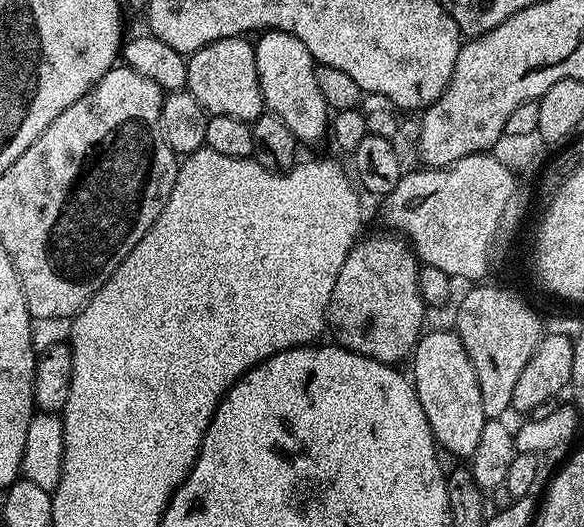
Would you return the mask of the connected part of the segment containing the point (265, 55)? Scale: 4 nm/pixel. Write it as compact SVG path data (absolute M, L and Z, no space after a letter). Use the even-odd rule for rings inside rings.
M278 29L262 32L256 38L253 50L266 110L283 119L283 123L291 127L291 135L295 135L298 142L321 141L324 137L326 140L331 129L331 110L319 92L319 83L315 79L317 65L311 51L307 51L307 47L303 47L295 35Z

